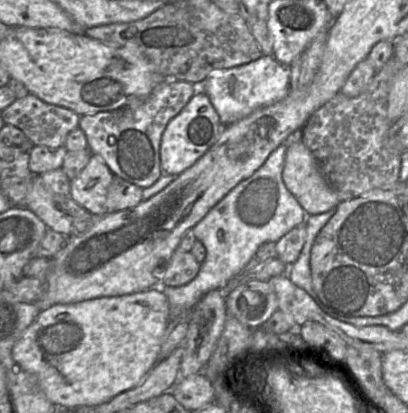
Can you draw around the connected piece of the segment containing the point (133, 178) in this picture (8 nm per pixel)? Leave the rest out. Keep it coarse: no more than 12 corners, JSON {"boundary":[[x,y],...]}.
{"boundary":[[166,79],[141,101],[80,116],[91,155],[144,189],[167,124],[194,94]]}

